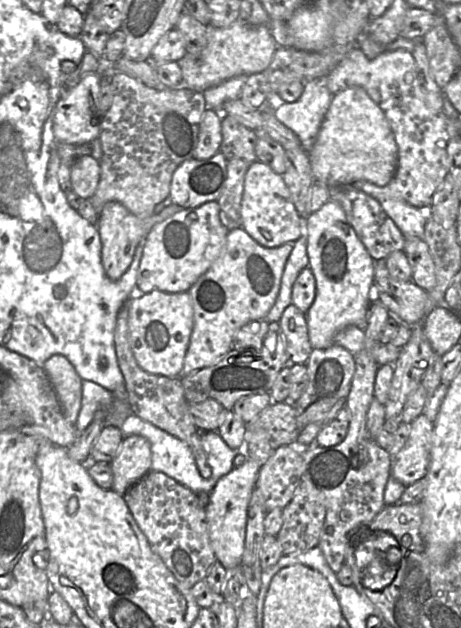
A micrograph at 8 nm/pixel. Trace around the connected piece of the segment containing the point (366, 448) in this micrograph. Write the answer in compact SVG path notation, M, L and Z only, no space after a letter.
M378 300L369 307L367 326L364 330L366 348L355 356L355 373L351 382L345 407L350 413L349 429L345 439L332 447L308 446L303 456L301 483L311 486L322 497L326 516L321 530L319 547L334 573L345 562L348 533L359 525L369 524L383 509L384 489L391 476L392 457L371 438L366 428L367 413L374 398L374 381L378 364L370 350L382 344L379 337L389 317L388 309Z

